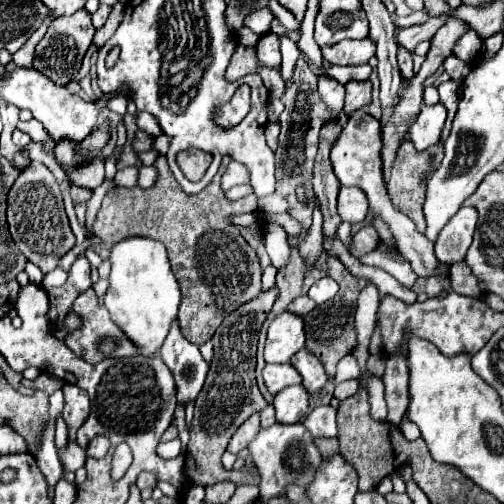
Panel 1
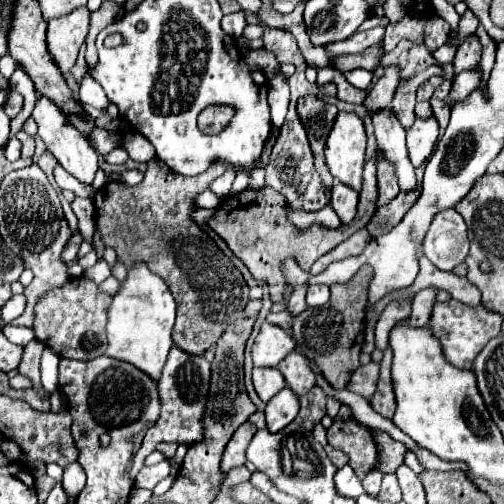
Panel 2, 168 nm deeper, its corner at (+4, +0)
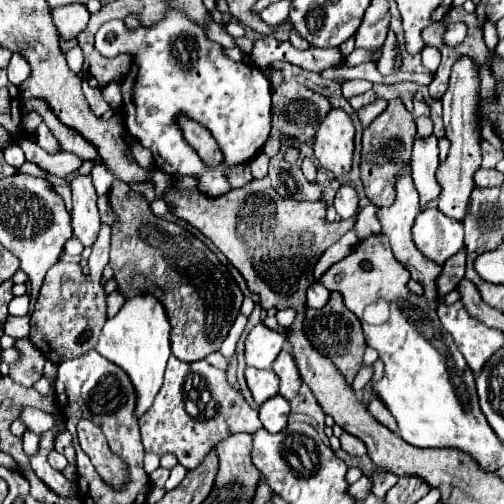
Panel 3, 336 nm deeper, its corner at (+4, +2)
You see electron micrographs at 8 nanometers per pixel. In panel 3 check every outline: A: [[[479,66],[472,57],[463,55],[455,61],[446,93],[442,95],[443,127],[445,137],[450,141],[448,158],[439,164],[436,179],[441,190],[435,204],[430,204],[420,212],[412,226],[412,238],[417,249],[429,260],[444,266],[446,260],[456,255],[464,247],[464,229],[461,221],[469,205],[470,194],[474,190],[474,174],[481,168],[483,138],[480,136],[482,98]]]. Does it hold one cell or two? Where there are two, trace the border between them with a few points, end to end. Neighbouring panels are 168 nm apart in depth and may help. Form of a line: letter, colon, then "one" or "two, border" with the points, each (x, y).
A: two, border (435, 204), (444, 213), (460, 222)

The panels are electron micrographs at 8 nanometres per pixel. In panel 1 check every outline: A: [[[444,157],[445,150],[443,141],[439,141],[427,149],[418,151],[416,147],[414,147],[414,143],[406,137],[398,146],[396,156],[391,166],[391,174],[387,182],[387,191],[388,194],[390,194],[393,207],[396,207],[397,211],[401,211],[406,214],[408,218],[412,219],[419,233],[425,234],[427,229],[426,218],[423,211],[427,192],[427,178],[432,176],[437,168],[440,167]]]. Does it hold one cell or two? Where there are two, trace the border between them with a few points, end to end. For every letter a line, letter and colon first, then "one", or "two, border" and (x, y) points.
A: one

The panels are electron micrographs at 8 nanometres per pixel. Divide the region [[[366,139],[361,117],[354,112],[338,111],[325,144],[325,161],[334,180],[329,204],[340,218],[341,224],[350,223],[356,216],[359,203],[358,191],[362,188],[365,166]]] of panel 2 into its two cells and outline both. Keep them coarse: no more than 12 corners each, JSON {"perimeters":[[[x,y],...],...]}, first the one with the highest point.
{"perimeters":[[[338,111],[325,144],[334,181],[361,190],[361,117]],[[333,182],[330,206],[341,224],[356,216],[359,192]]]}

